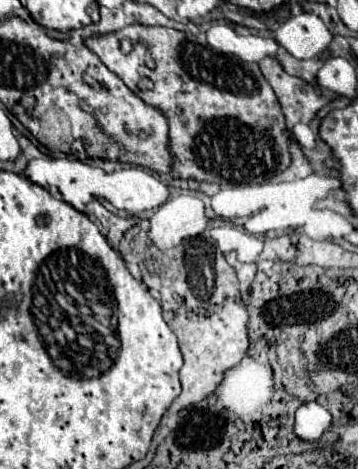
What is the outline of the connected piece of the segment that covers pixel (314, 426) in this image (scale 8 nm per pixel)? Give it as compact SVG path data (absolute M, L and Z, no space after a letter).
M306 402L296 412L294 432L302 440L316 442L322 436L322 432L330 428L330 422L332 422L332 416L324 406L320 406L318 402Z

